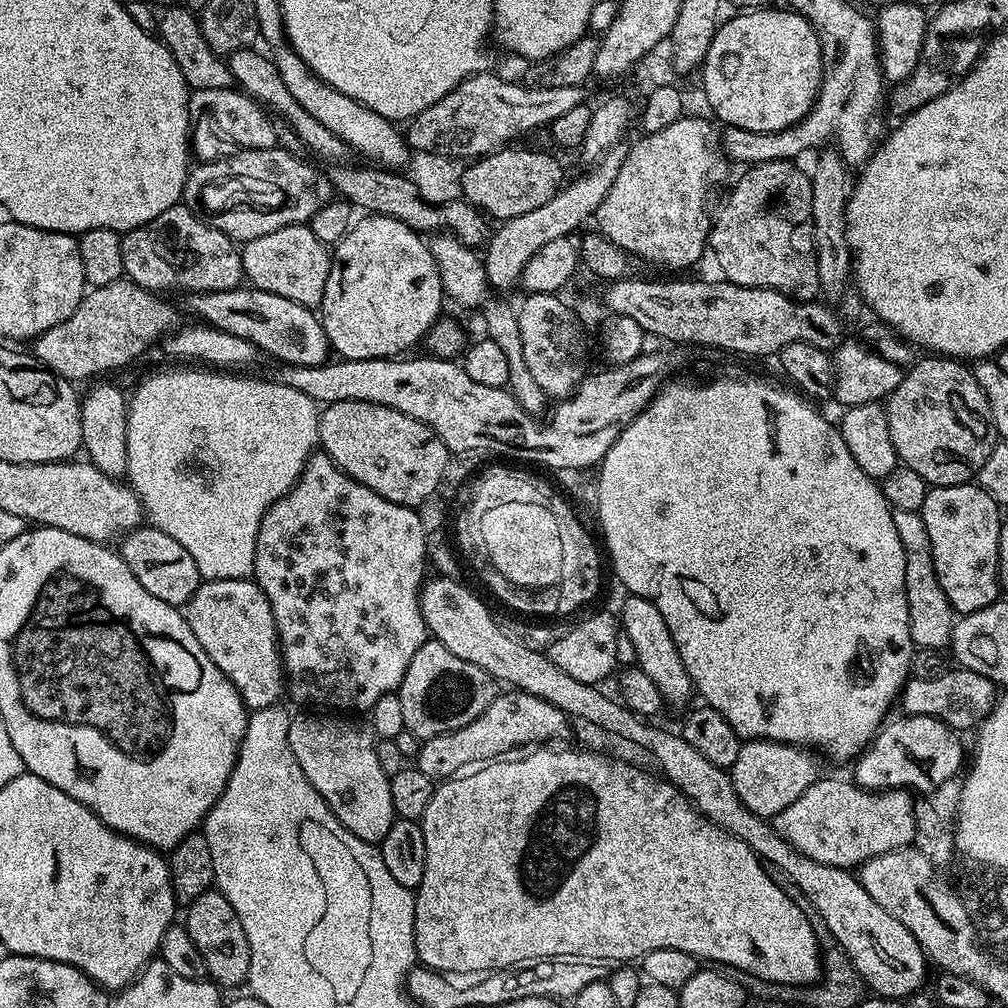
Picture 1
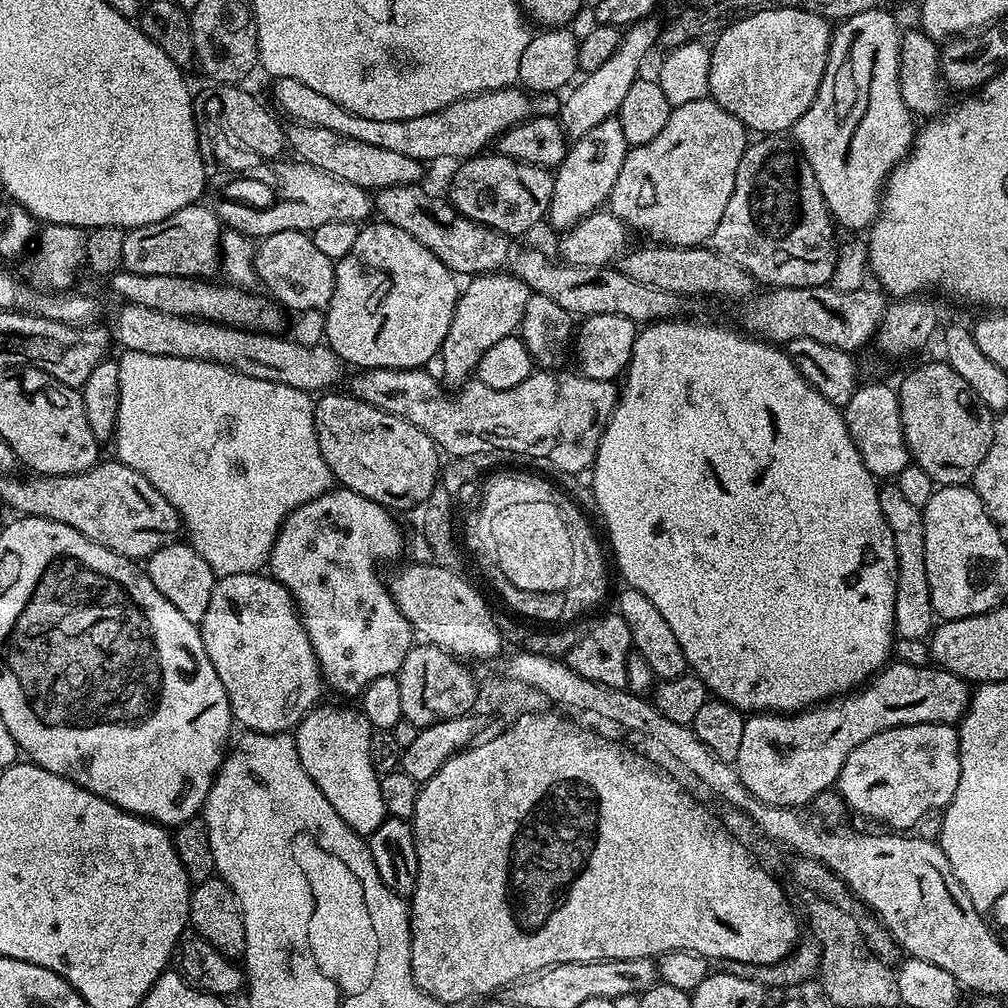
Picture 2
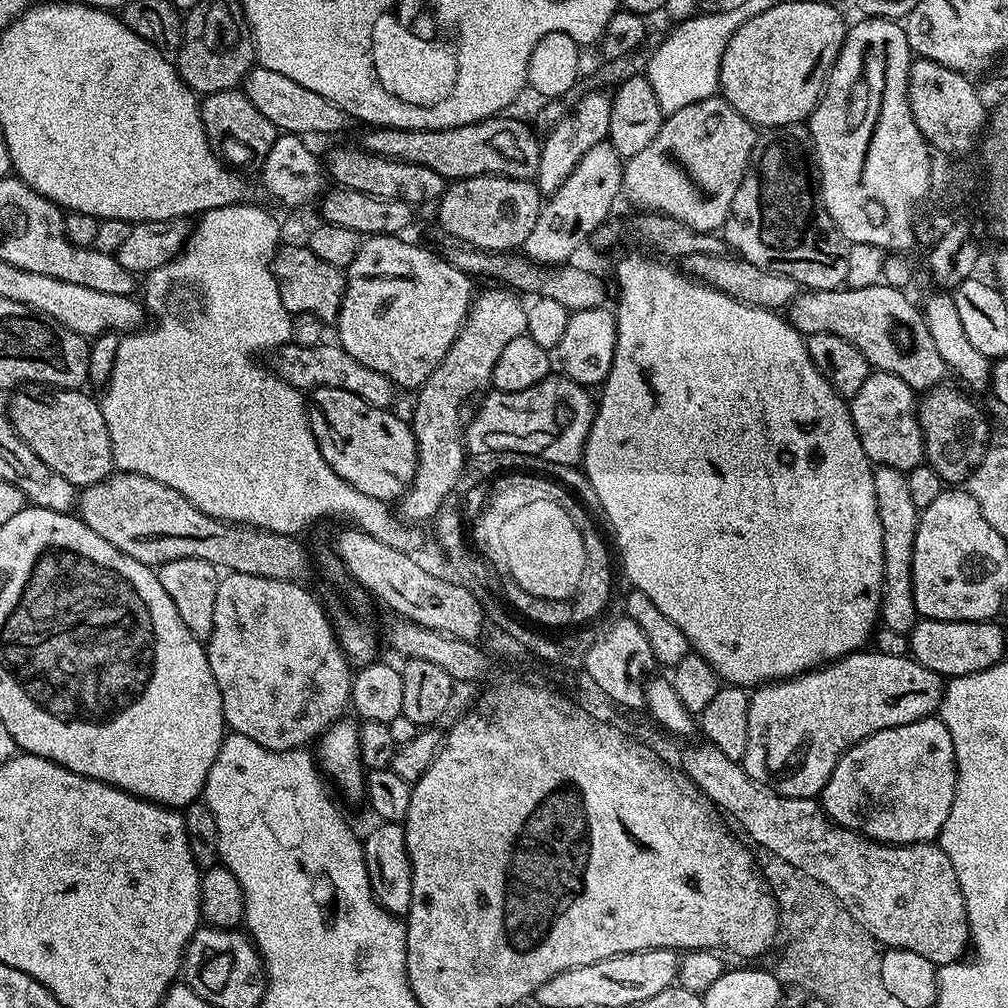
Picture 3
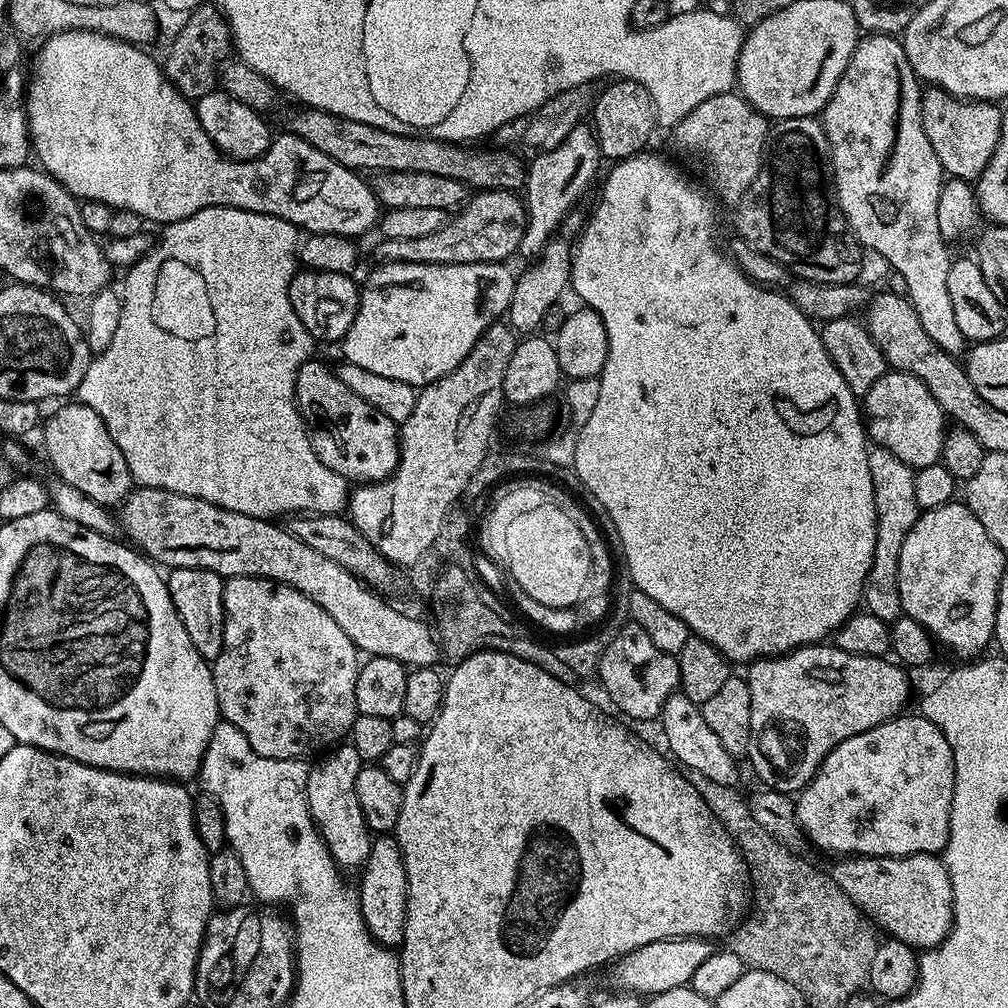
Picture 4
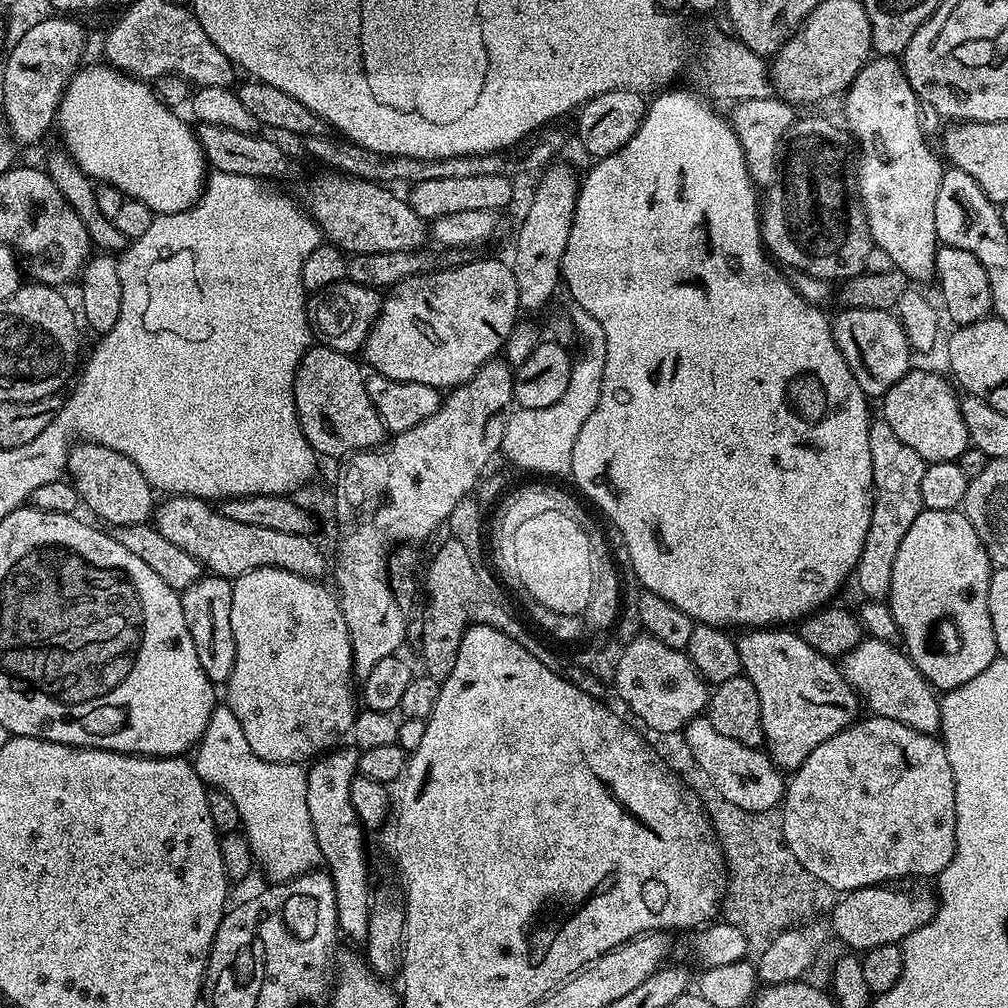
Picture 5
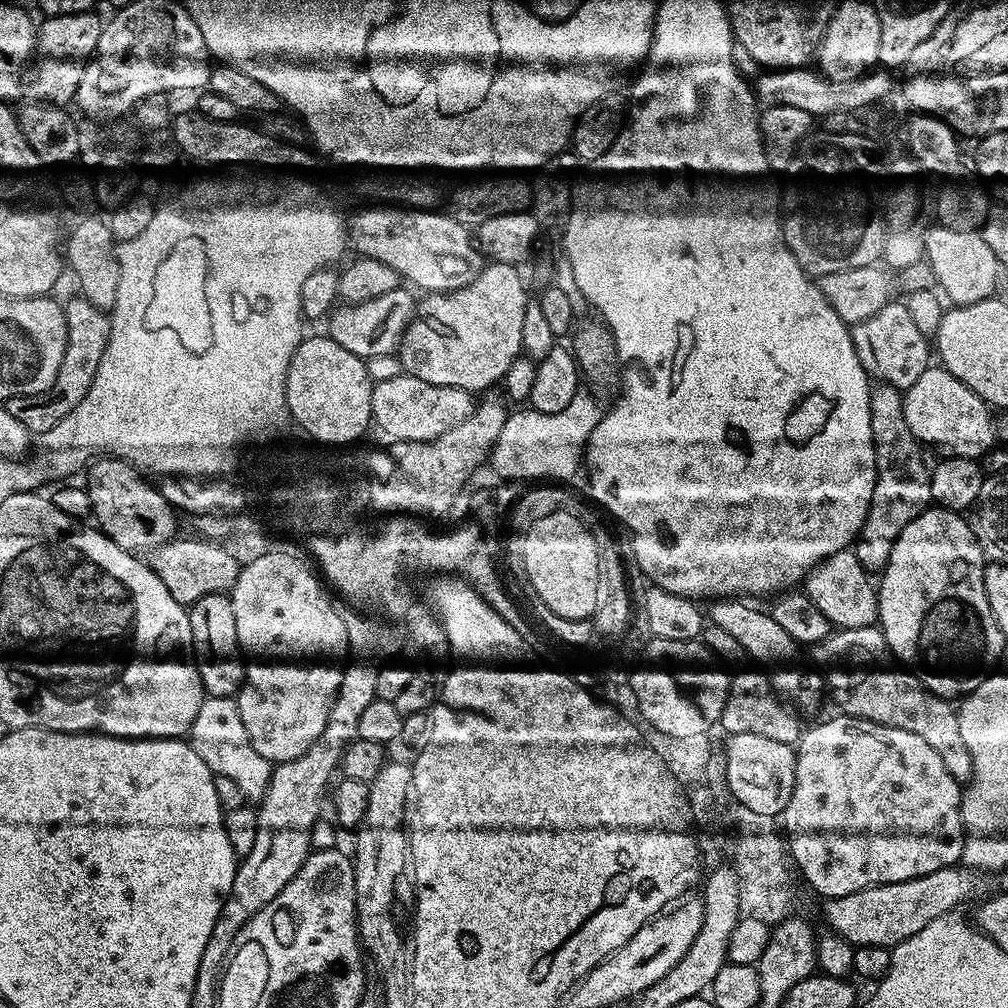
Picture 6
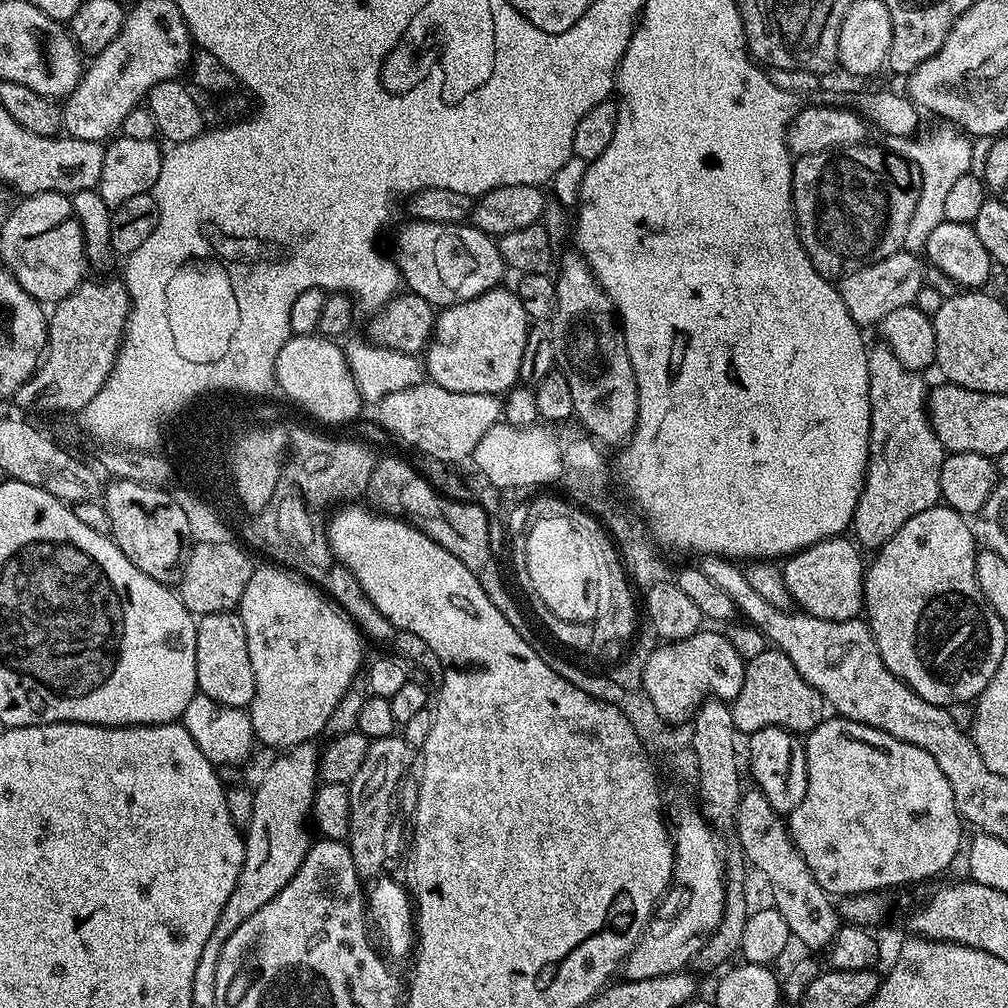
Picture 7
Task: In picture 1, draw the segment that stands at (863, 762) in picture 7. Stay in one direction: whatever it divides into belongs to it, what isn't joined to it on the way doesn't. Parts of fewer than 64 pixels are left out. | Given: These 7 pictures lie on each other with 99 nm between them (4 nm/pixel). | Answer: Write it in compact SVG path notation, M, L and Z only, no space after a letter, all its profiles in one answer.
M901 715L901 720L889 719L876 733L871 744L860 753L855 761L855 783L869 790L883 790L886 788L903 788L916 794L927 794L947 779L954 779L960 771L960 763L965 763L966 748L960 745L957 733L949 724L944 724L938 716L909 716Z

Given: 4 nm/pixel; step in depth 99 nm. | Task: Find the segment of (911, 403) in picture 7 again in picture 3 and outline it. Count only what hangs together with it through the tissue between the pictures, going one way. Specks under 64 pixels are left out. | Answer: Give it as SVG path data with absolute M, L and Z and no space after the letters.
M876 466L872 469L874 478L874 502L878 502L878 522L882 522L882 550L884 551L884 585L880 599L879 623L890 630L911 633L918 619L914 606L914 590L912 589L912 563L914 562L914 538L918 530L920 512L910 498L910 485L906 483L908 474L902 470L894 470L890 466Z

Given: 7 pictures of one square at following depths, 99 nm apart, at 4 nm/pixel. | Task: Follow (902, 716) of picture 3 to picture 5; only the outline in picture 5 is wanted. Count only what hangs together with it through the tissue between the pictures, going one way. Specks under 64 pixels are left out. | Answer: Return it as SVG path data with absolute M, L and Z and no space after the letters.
M784 626L741 631L738 636L738 654L742 658L743 675L747 676L750 682L754 682L754 690L758 690L766 751L777 768L800 768L808 755L822 742L826 742L826 738L838 734L857 719L858 697L855 690L848 685L841 665L833 657L824 656L814 650L814 646L801 638L799 631L789 630Z

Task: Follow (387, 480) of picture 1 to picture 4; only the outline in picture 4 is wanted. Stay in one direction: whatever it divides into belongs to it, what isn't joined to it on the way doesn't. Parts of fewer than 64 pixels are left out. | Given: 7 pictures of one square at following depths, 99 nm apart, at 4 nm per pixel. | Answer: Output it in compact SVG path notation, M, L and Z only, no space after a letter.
M317 358L308 359L306 363L296 371L296 404L300 407L300 417L302 417L305 424L308 425L308 434L312 437L312 448L327 468L334 470L349 482L375 482L377 480L387 480L388 477L392 475L392 471L395 470L396 464L400 460L398 426L393 420L386 418L386 414L374 410L374 406L370 406L370 402L358 398L358 394L354 394L354 390L350 390L350 386L346 386L346 382L342 382L342 378L338 378L331 367L328 369L327 366L324 365L322 361L317 360Z

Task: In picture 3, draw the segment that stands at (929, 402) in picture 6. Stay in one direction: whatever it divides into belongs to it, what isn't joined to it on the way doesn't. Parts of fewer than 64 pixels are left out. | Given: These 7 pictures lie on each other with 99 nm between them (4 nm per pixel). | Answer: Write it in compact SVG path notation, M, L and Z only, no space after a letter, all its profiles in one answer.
M869 371L858 394L850 397L850 407L858 442L862 442L862 450L873 465L890 466L907 473L925 463L918 396L910 386L906 386L906 382L902 382L902 378L885 372Z

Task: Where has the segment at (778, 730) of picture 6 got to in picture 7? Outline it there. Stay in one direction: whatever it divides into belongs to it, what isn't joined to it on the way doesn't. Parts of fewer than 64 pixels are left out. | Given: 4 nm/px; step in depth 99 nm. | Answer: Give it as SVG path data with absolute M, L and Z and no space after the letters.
M771 646L746 661L742 690L738 690L738 698L730 702L730 707L732 721L740 734L751 734L763 728L785 728L793 734L807 734L826 719L823 694L798 674L794 662L790 662L786 654Z

